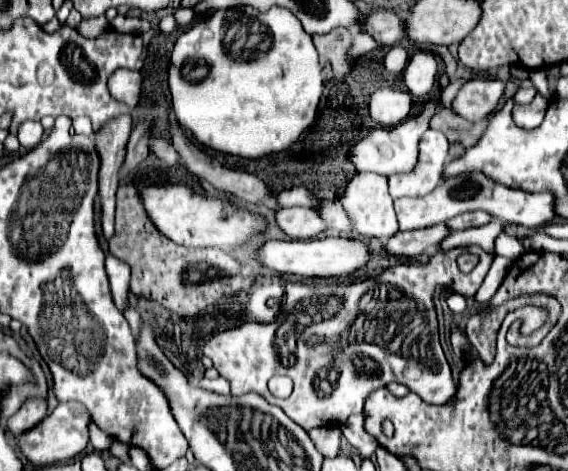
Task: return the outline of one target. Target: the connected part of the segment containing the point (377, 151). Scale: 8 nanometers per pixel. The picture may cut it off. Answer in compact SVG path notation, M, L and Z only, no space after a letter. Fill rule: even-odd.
M439 87L435 91L435 95L423 103L421 113L417 117L413 117L413 119L405 119L405 121L401 121L395 127L367 129L365 135L363 135L363 139L359 139L355 145L349 147L347 159L355 165L357 171L371 171L371 173L379 173L379 175L391 175L391 173L407 173L407 171L411 171L415 167L419 137L427 131L429 119L443 109L441 93L443 93L443 87Z

